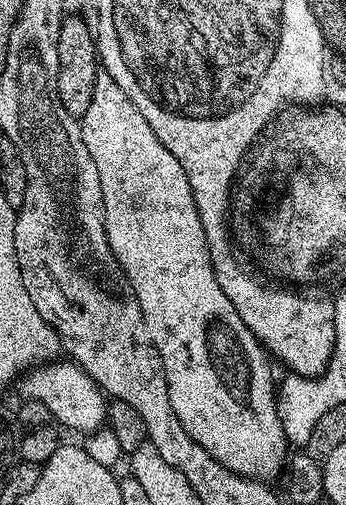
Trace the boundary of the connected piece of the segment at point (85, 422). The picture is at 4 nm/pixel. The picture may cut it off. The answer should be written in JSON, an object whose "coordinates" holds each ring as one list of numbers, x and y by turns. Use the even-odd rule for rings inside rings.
{"coordinates":[[49,361,37,365,19,380,18,388,25,400,40,401,49,409,51,418,61,428,93,433,106,423,106,396,83,369,71,361]]}

